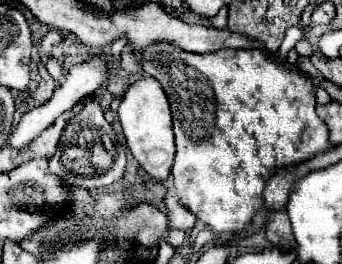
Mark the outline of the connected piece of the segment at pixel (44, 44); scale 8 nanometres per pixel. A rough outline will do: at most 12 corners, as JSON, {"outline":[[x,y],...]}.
{"outline":[[49,31],[41,39],[41,51],[51,57],[53,49],[61,43],[59,31]]}

